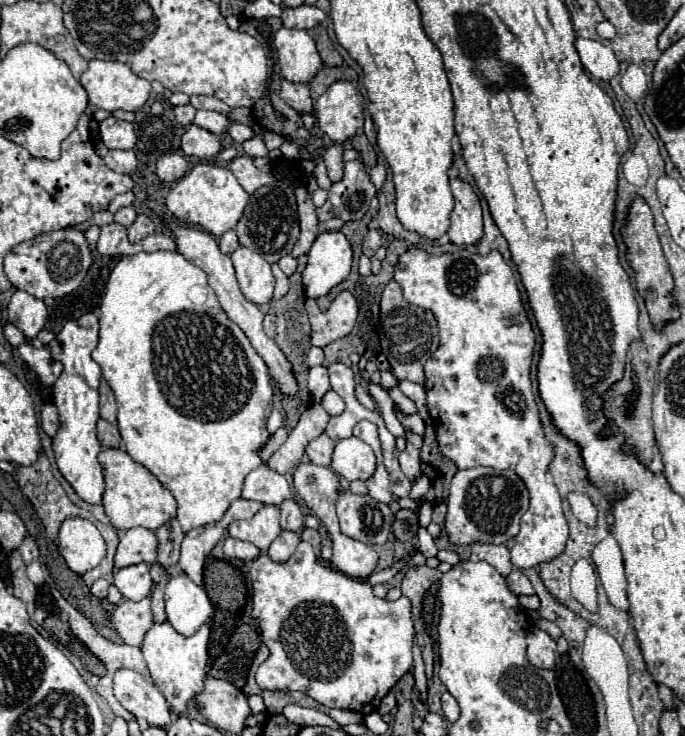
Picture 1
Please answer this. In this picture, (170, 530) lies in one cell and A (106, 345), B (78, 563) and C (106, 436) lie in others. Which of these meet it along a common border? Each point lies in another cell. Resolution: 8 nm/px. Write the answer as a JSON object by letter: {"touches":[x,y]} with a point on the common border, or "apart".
{"A":{"touches":[180,525]},"B":"apart","C":"apart"}

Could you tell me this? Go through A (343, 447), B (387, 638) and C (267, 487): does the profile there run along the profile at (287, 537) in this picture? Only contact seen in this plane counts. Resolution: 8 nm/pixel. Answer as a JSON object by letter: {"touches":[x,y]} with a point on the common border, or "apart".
{"A":"apart","B":{"touches":[288,557]},"C":"apart"}

